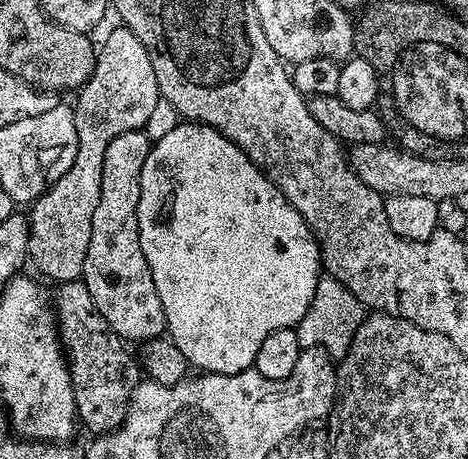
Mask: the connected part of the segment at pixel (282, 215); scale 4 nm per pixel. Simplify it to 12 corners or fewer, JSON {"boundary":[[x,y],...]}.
{"boundary":[[217,129],[152,142],[139,247],[168,340],[253,368],[323,276],[303,215]]}

